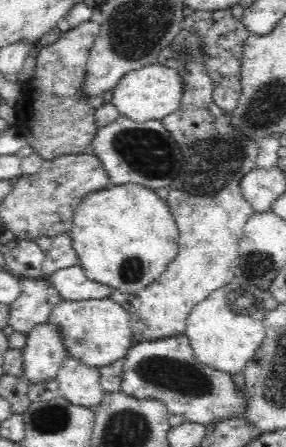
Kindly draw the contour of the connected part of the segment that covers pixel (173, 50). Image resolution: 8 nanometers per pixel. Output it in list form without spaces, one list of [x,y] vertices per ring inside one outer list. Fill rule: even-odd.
[[[180,30],[169,46],[160,50],[155,59],[158,64],[175,70],[183,79],[183,94],[180,106],[172,114],[167,114],[161,122],[168,133],[175,139],[176,145],[183,151],[183,168],[180,174],[168,186],[167,205],[175,218],[178,230],[178,250],[174,260],[168,264],[164,273],[160,274],[152,284],[144,286],[136,292],[124,293],[114,290],[108,298],[123,306],[129,314],[131,334],[138,343],[142,341],[158,341],[163,337],[174,337],[184,333],[188,314],[202,302],[212,290],[228,284],[234,278],[235,260],[239,253],[239,244],[243,236],[245,222],[254,214],[252,205],[242,196],[241,182],[244,175],[256,166],[258,158],[258,142],[245,136],[236,126],[229,122],[227,112],[222,110],[212,98],[214,85],[205,71],[205,55],[207,47],[197,32]]]

